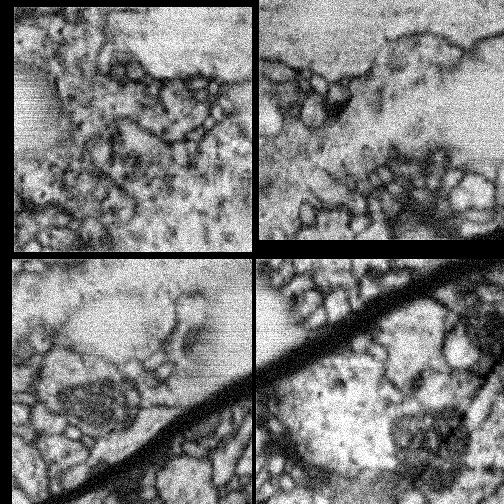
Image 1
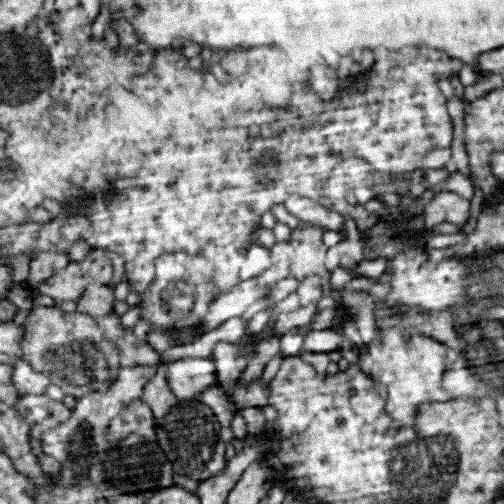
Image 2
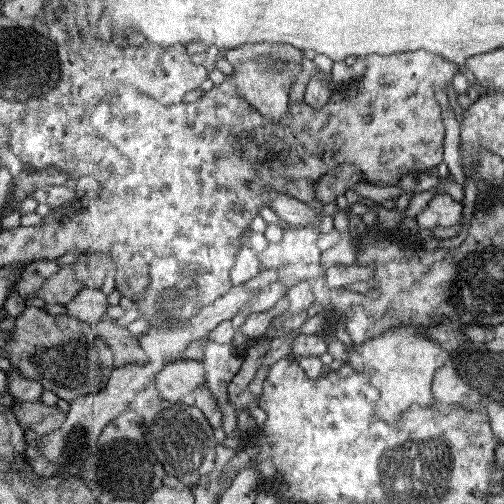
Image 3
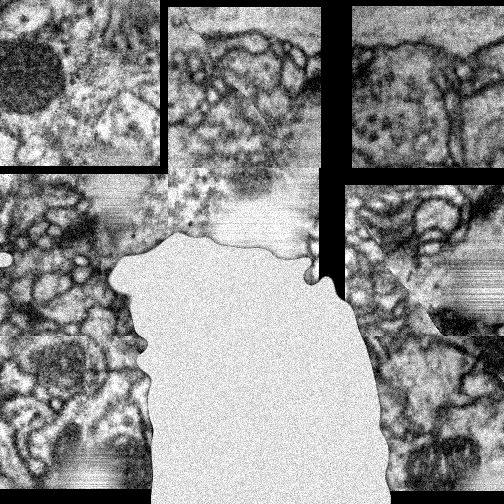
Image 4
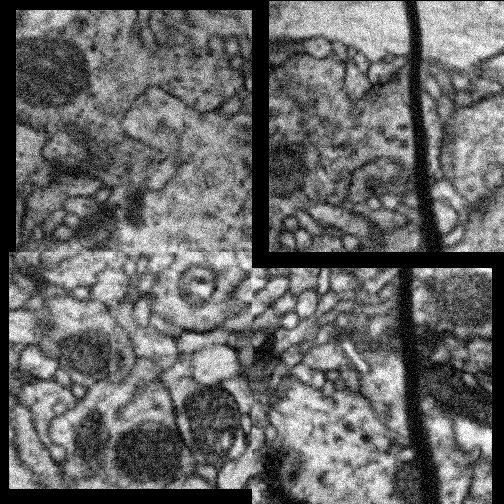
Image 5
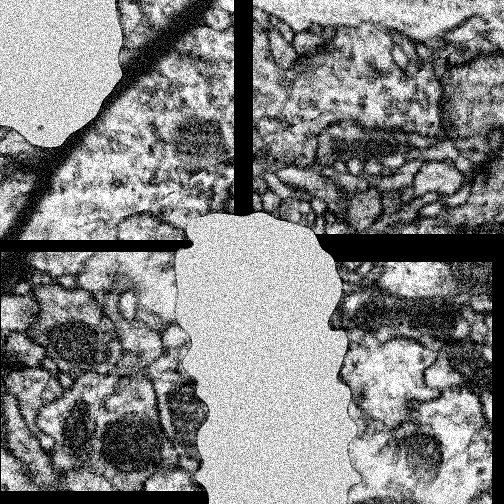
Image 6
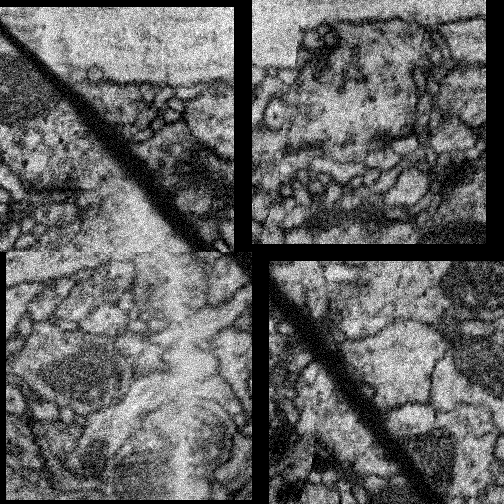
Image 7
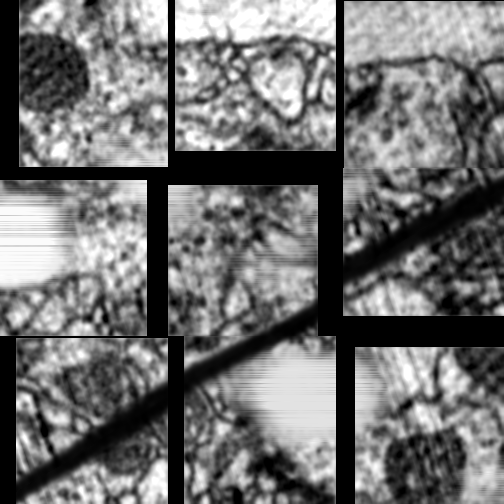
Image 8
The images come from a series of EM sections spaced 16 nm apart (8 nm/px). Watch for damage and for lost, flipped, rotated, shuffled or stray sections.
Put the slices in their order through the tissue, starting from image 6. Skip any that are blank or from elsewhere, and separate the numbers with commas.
6, 5, 4, 2, 1, 3, 8, 7

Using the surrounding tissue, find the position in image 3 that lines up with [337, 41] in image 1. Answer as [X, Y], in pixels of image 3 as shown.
[342, 21]

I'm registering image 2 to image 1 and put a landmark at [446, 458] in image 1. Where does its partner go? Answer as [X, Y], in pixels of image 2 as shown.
[438, 479]

